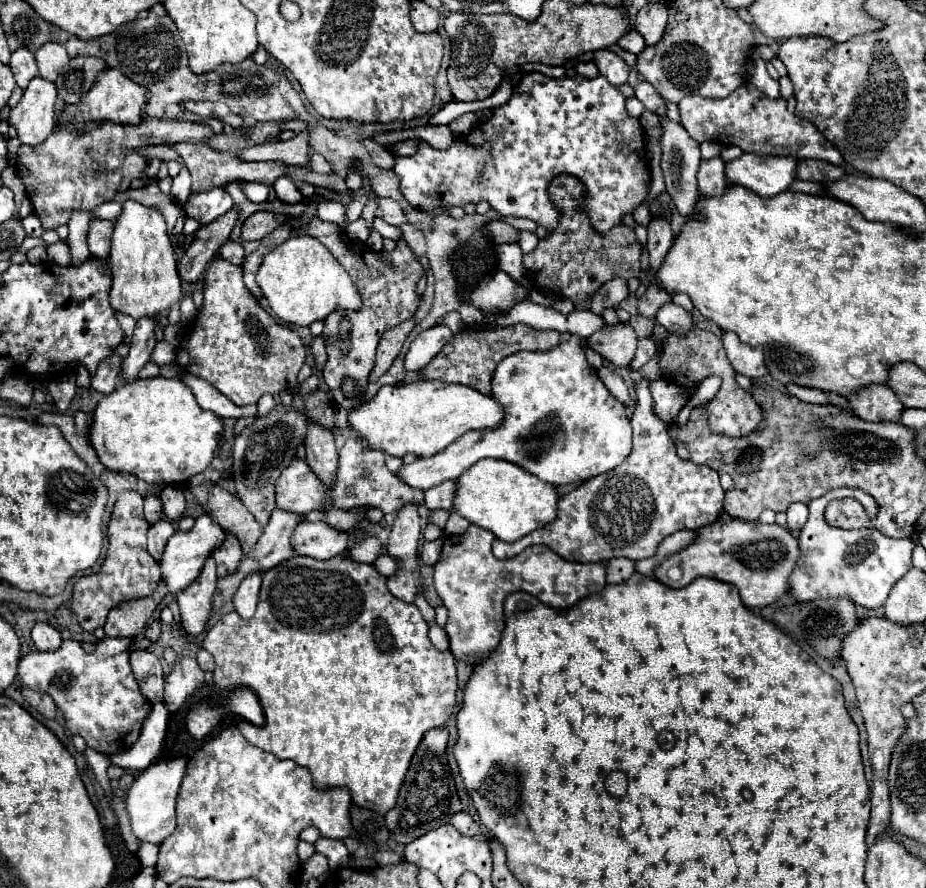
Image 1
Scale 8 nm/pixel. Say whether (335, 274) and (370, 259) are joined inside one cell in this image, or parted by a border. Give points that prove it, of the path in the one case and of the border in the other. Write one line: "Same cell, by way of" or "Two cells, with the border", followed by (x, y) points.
Two cells, with the border (318, 239), (330, 249), (336, 260), (342, 264), (350, 275), (361, 296), (361, 306), (359, 307)

